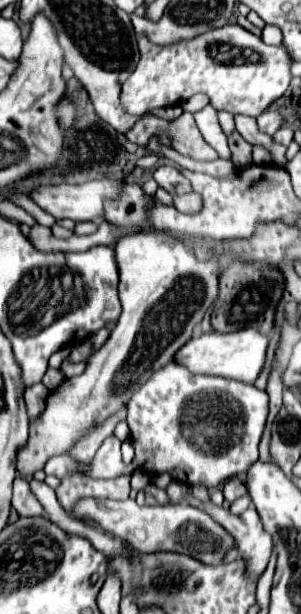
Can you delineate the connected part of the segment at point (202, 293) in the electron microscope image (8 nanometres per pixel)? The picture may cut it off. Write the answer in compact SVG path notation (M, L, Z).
M154 232L122 236L114 244L114 256L120 268L122 316L106 344L88 358L86 370L52 390L42 416L30 422L30 436L18 452L16 466L26 478L42 470L48 458L68 454L72 444L78 444L94 424L102 424L102 420L122 410L136 388L162 364L168 364L176 350L192 338L194 326L218 296L218 260L196 260L194 252L172 236Z

